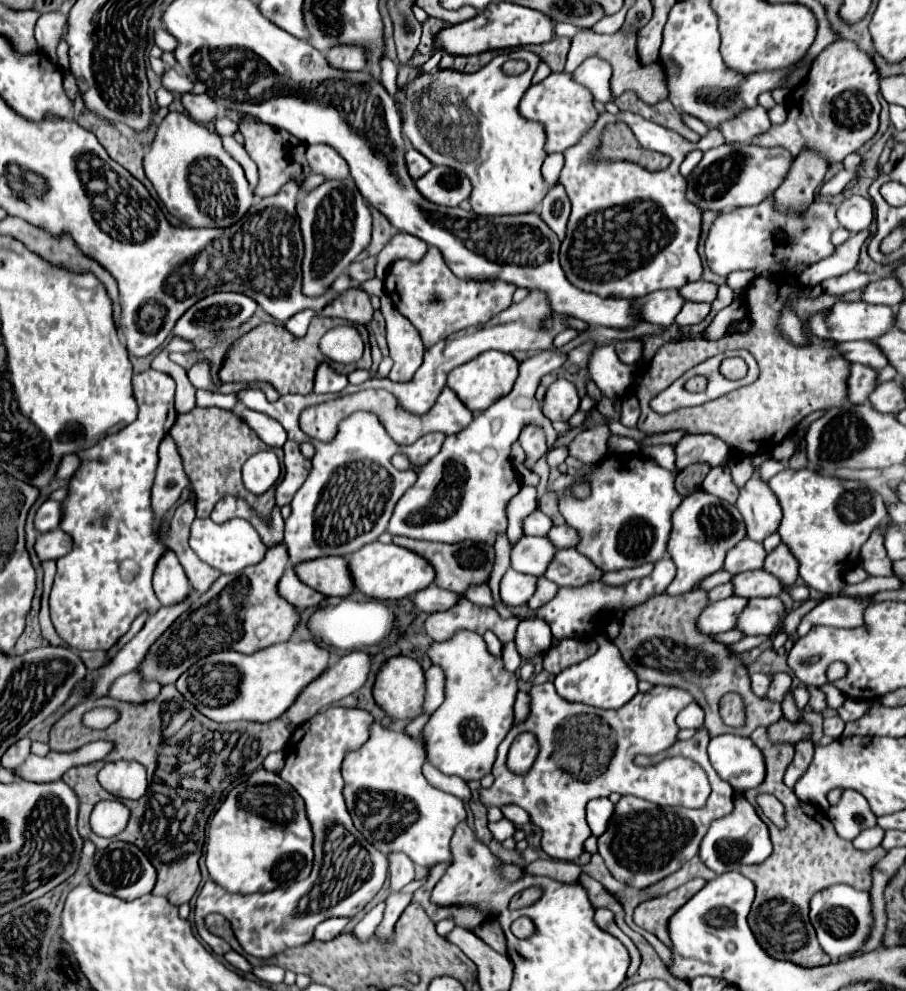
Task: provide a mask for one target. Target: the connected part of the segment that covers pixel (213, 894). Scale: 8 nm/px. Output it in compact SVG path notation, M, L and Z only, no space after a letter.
M330 707L294 729L292 737L298 739L290 741L284 749L286 763L278 775L304 799L306 817L314 833L312 873L300 883L252 895L234 895L214 881L206 881L196 899L196 931L214 953L224 955L230 947L204 927L204 919L210 913L220 913L230 921L238 943L248 955L270 959L286 949L306 945L318 923L330 917L358 915L382 889L388 877L388 857L368 845L364 835L354 827L344 805L344 779L340 773L346 753L360 749L368 741L372 723L374 717L364 709Z

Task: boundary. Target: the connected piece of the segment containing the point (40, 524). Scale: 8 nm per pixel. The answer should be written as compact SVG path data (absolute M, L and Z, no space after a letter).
M48 499L36 513L36 519L34 519L34 525L40 533L46 533L50 529L56 529L60 525L60 519L62 519L62 507L58 501L52 501Z

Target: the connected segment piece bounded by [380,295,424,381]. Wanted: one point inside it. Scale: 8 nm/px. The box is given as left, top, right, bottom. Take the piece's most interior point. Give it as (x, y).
(406, 350)

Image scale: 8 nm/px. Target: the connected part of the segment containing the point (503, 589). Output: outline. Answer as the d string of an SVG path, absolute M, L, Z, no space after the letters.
M508 569L500 581L500 597L502 603L508 607L526 605L534 589L536 589L536 577L520 575L518 571L512 569Z

